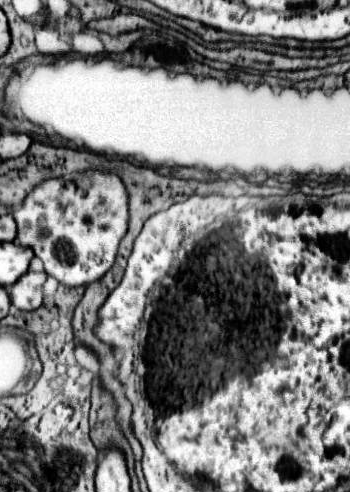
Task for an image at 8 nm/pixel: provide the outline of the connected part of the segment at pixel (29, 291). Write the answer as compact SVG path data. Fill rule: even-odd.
M26 272L20 280L8 286L10 302L14 308L32 312L42 304L42 284L46 280L44 272Z

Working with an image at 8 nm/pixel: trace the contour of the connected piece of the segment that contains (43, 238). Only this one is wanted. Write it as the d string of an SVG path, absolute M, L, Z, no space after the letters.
M86 170L86 172L72 172L60 178L42 180L28 192L18 208L12 212L18 224L16 240L22 246L34 250L34 254L44 262L44 272L54 276L64 286L88 286L100 280L114 264L118 254L118 244L128 232L128 190L118 174L104 172L104 170Z

